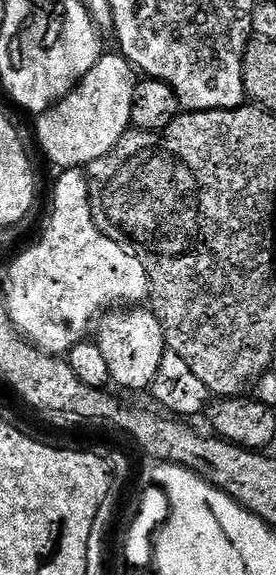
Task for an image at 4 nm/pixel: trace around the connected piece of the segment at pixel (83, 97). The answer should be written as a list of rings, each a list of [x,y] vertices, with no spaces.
[[[103,52],[102,58],[84,75],[84,79],[51,109],[37,114],[38,145],[42,153],[58,165],[59,170],[89,167],[93,161],[108,155],[125,133],[131,132],[132,99],[139,78],[136,70],[121,52]]]

